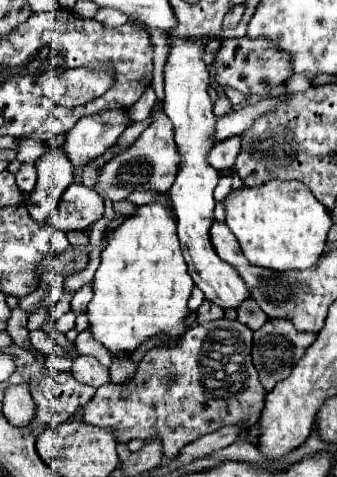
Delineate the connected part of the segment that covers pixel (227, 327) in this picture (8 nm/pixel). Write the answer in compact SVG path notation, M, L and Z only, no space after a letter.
M225 318L187 330L177 346L145 352L139 370L127 382L97 388L93 400L83 408L81 420L113 430L121 444L135 438L157 438L167 458L175 458L183 446L223 426L243 422L245 428L253 428L267 392L251 362L251 334L247 326Z

